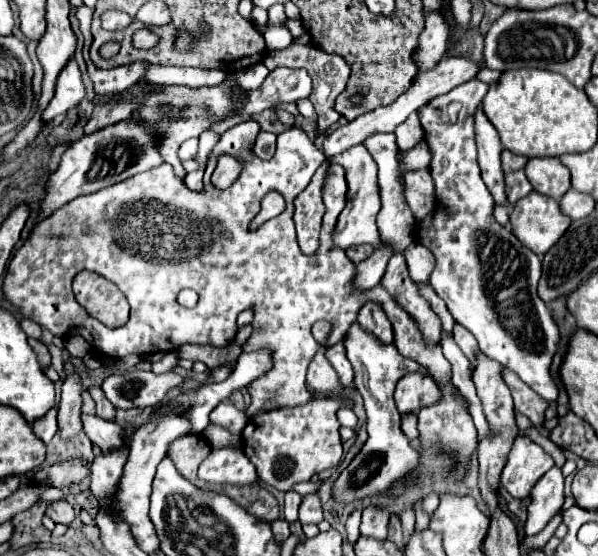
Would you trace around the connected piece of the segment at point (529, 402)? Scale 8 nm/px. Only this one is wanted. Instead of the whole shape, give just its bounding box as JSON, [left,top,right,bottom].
[503,369,549,435]

